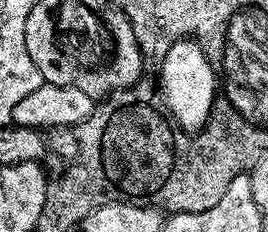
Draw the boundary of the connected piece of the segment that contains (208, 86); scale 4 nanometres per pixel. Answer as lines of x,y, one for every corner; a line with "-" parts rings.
182,38
169,49
163,65
157,71
160,81
163,82
163,99
167,102
168,107
166,107
166,110
169,112
170,118
176,124
179,122
183,126
180,128
187,133
202,131
207,126
207,121
210,119
211,112
214,111
217,102
217,96
215,96
215,75
217,79
217,71
216,68
215,71
211,68
211,63
207,58
209,58
208,52
194,38

